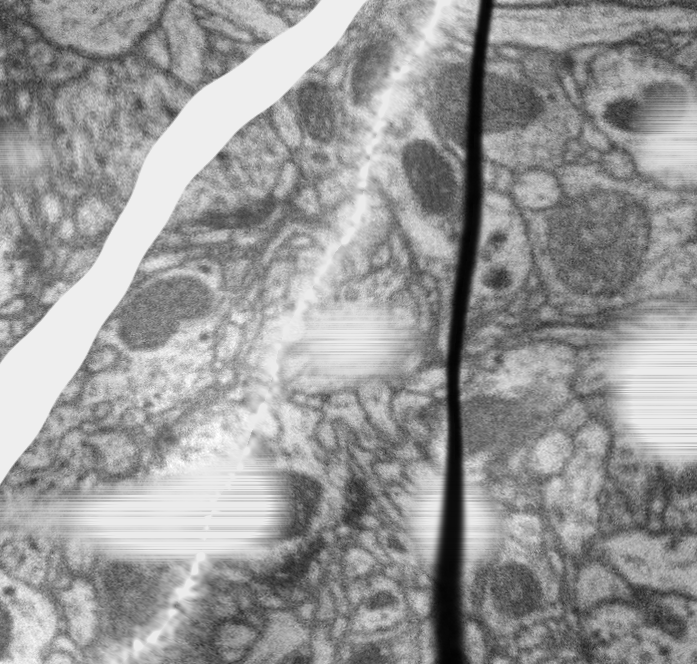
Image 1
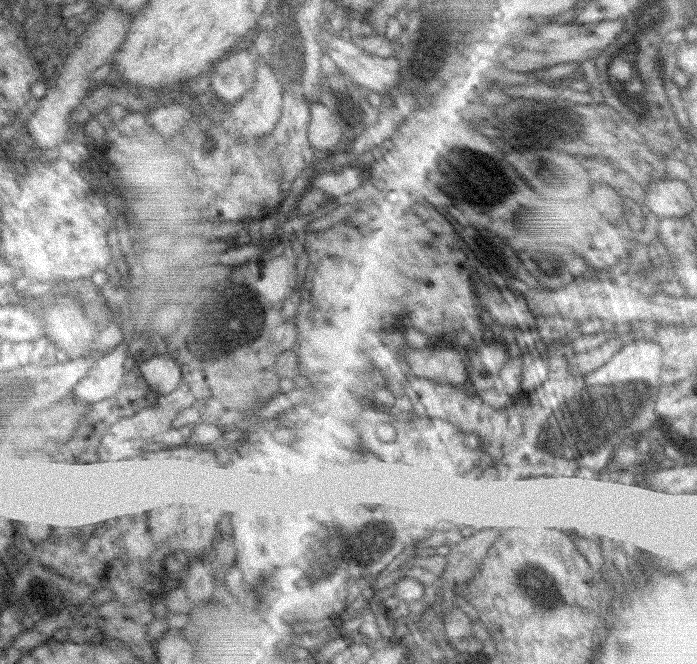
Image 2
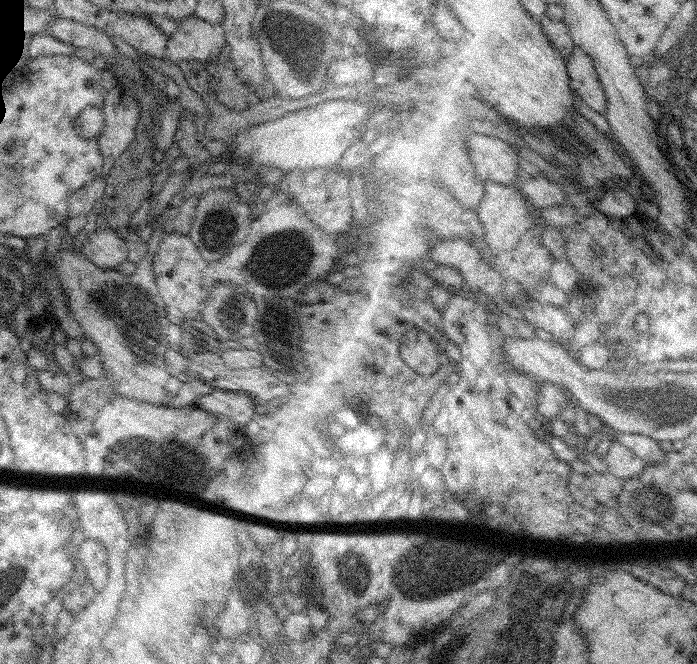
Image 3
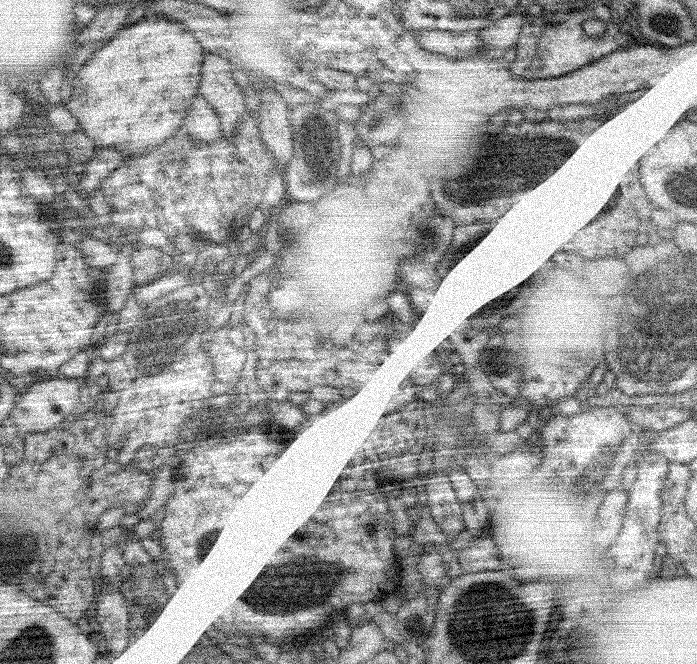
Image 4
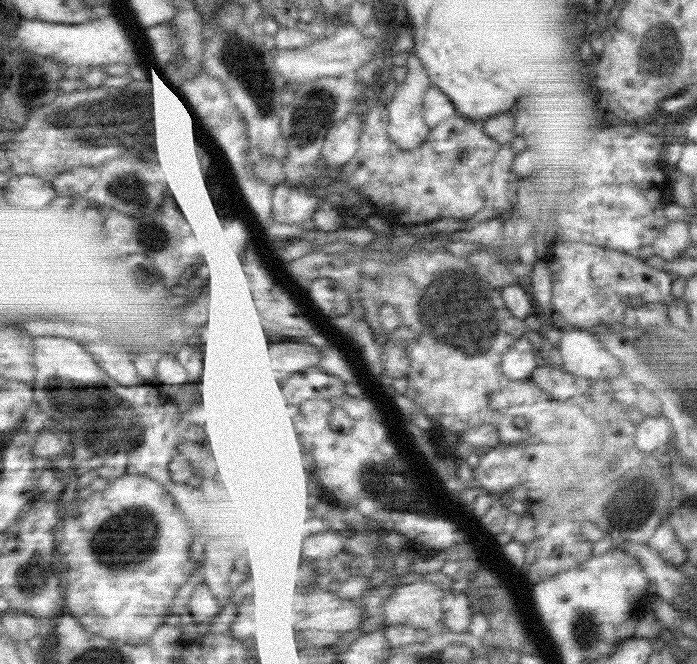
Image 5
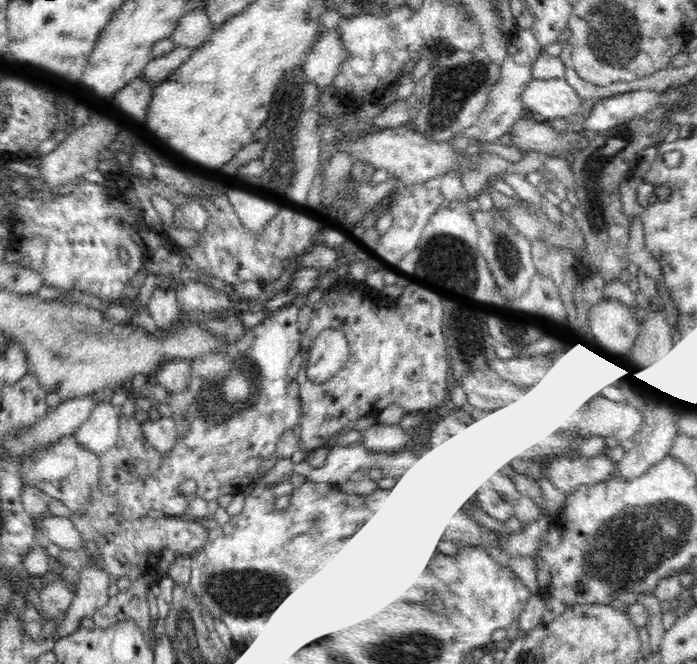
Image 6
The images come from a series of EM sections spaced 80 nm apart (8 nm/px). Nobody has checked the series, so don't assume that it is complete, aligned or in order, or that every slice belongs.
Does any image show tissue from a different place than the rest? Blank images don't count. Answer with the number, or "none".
none

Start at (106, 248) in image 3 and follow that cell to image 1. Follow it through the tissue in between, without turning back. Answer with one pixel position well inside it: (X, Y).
(539, 190)

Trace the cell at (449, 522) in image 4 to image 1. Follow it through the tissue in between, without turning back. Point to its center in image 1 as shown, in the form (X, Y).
(375, 396)

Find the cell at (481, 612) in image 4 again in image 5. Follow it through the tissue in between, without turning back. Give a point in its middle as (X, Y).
(128, 554)

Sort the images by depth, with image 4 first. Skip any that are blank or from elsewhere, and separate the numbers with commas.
4, 1, 5, 2, 6, 3

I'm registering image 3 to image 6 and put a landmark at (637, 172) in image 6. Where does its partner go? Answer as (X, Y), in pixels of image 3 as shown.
(117, 101)

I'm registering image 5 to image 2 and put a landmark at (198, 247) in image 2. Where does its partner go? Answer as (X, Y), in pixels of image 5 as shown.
(477, 232)

